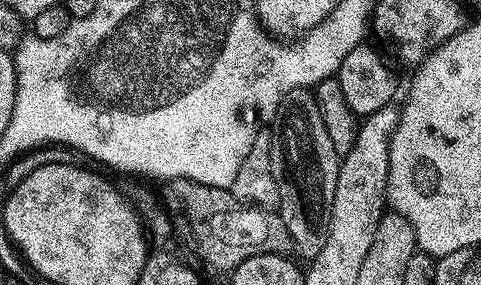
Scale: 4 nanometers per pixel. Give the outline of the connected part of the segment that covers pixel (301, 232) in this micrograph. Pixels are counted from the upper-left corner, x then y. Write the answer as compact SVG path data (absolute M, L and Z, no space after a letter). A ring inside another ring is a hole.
M309 89L293 90L284 96L269 131L272 176L278 189L276 213L284 220L284 228L288 228L293 253L299 259L313 260L320 256L320 248L328 240L340 155L332 148L328 128L324 128Z

